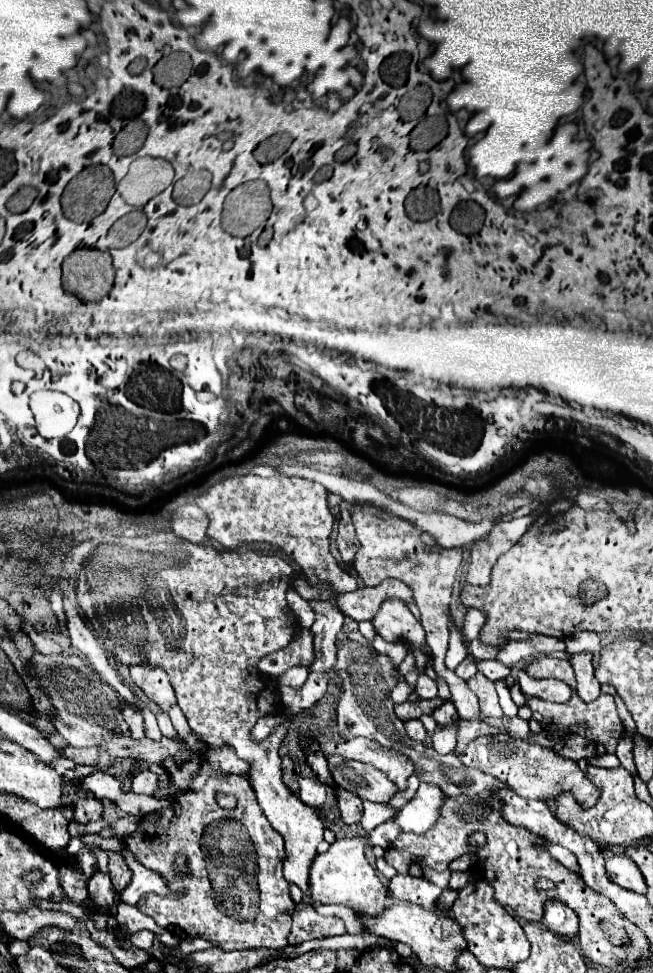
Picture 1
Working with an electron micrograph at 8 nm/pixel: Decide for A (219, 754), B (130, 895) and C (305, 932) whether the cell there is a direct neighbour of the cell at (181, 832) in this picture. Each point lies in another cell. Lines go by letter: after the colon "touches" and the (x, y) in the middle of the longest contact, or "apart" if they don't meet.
A: touches (203, 785)
B: touches (151, 870)
C: touches (291, 924)

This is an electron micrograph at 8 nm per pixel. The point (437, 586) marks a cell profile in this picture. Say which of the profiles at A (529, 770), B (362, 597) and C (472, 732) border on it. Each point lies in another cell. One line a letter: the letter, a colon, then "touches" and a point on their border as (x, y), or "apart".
A: touches (518, 738)
B: touches (397, 580)
C: touches (488, 724)

